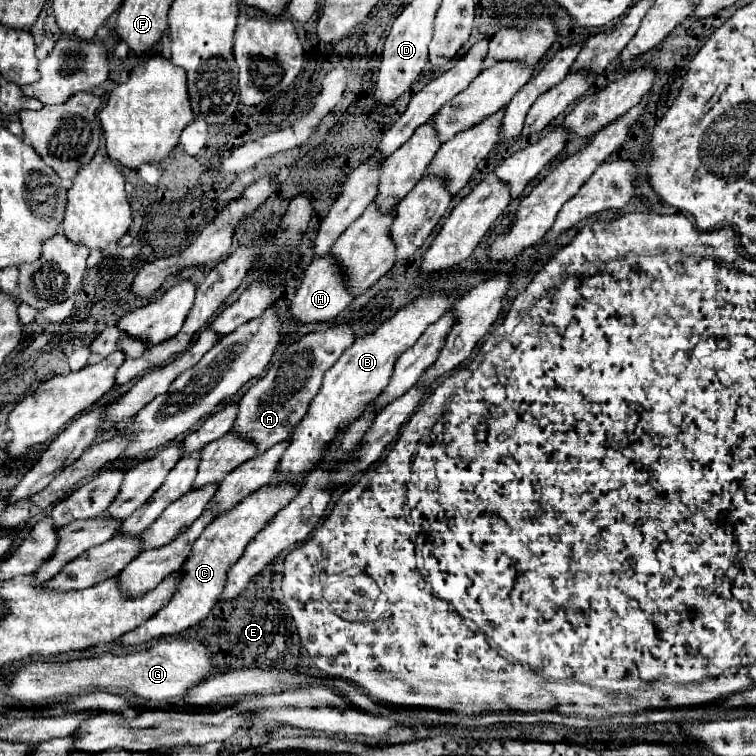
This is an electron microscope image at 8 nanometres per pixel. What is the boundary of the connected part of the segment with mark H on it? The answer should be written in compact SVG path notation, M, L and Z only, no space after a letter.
M330 254L312 260L312 264L306 270L306 276L302 280L302 286L296 290L294 298L288 304L288 318L294 324L316 324L316 322L330 322L336 316L340 316L352 302L350 294L342 290L344 282L338 282L338 274L330 270Z

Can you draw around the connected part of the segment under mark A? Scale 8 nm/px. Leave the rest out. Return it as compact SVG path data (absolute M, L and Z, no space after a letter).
M328 324L322 332L310 332L294 344L284 346L264 376L258 378L242 396L238 416L230 432L252 442L256 446L256 454L264 454L274 444L284 442L292 434L294 426L304 418L310 400L318 394L324 372L336 364L336 360L348 346L354 344L354 340L352 326Z

